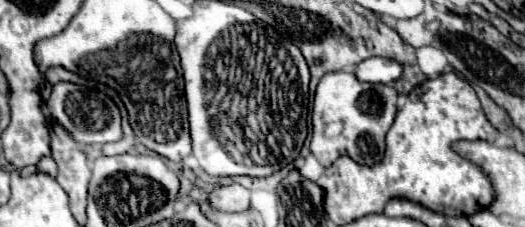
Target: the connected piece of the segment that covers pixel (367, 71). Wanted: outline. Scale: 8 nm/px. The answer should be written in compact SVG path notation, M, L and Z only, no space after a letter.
M367 58L357 66L355 76L361 82L371 82L371 84L397 82L401 78L401 64L385 58Z

